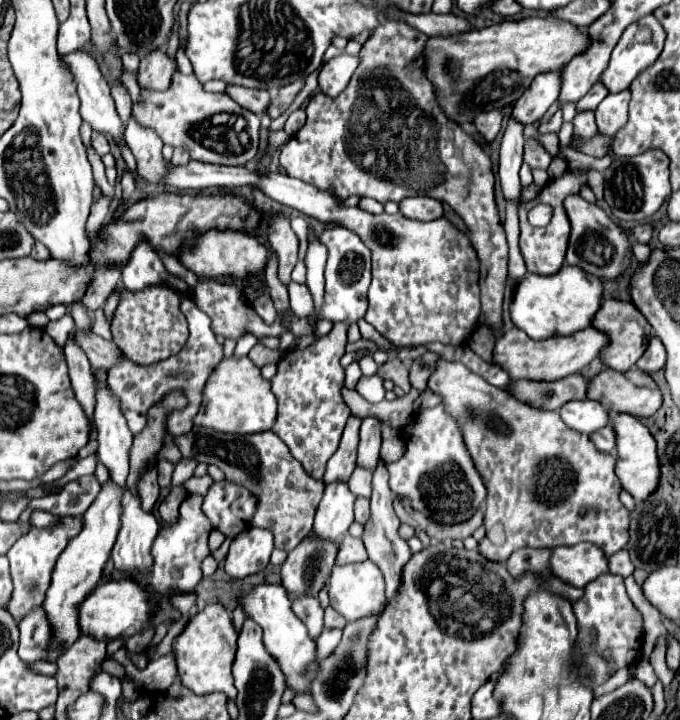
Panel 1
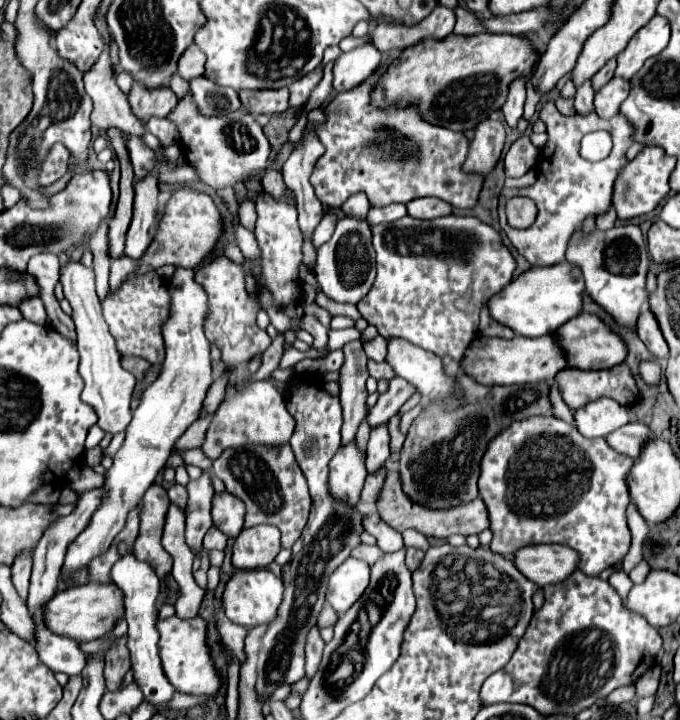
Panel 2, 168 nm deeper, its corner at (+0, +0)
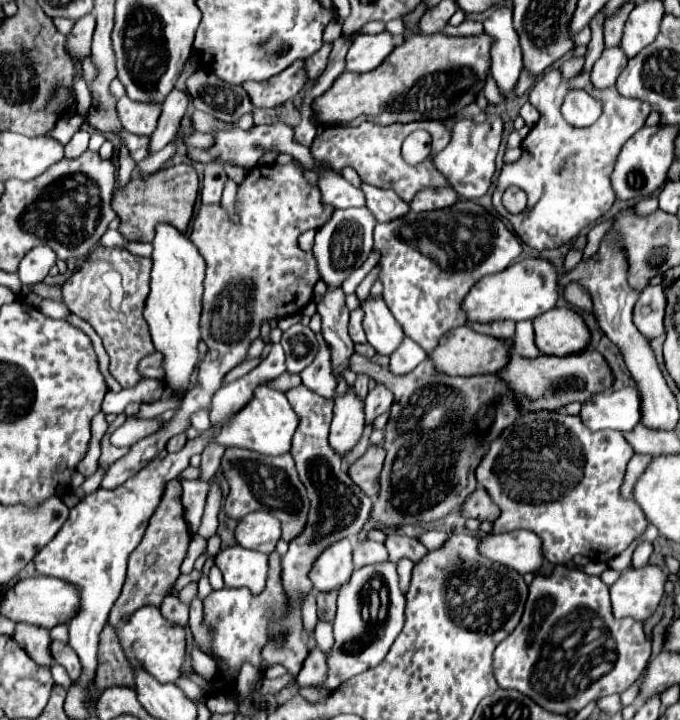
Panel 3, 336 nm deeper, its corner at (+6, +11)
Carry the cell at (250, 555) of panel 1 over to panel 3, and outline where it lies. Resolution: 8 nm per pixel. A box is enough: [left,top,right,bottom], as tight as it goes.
[236,511,280,553]

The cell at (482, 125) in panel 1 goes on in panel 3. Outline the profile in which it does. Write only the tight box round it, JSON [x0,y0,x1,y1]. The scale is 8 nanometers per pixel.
[430,115,502,199]

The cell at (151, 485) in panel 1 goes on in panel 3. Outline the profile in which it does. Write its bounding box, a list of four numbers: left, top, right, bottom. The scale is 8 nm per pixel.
[108,479,192,627]

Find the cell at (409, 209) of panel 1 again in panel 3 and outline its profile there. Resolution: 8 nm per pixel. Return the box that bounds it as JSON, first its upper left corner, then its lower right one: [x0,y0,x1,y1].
[410,187,458,211]

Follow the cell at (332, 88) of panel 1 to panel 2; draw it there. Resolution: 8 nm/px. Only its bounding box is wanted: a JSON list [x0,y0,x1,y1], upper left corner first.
[332,46,382,92]

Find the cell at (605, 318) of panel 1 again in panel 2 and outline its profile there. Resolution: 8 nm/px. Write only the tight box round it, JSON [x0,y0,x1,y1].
[558,312,626,370]

